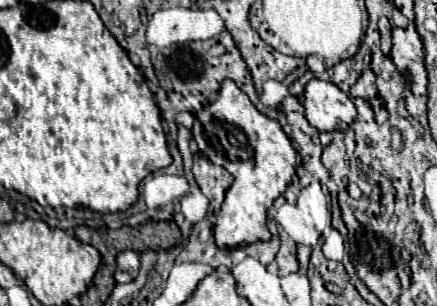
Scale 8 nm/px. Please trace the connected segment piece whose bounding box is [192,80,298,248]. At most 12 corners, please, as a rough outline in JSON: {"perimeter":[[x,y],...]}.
{"perimeter":[[232,80],[192,134],[234,184],[218,248],[270,240],[298,152]]}

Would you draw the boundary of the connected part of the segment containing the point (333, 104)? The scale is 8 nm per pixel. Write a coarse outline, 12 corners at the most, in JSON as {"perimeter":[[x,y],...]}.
{"perimeter":[[306,84],[308,122],[320,132],[342,132],[356,106],[336,84]]}

